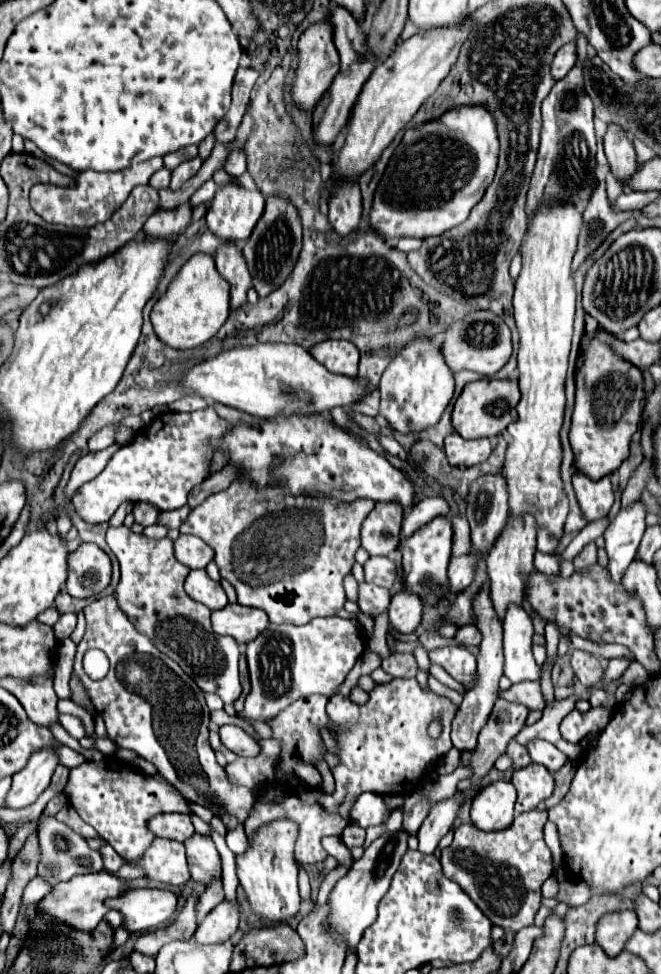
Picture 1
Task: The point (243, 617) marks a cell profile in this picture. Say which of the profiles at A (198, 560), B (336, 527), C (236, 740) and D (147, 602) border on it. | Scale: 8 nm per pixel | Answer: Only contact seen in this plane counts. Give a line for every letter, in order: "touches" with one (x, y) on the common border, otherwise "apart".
A: apart
B: touches (256, 608)
C: apart
D: touches (222, 634)

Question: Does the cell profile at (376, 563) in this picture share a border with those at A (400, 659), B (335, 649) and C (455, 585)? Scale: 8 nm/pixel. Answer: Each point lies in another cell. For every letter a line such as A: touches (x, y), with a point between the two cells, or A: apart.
A: apart
B: apart
C: apart

